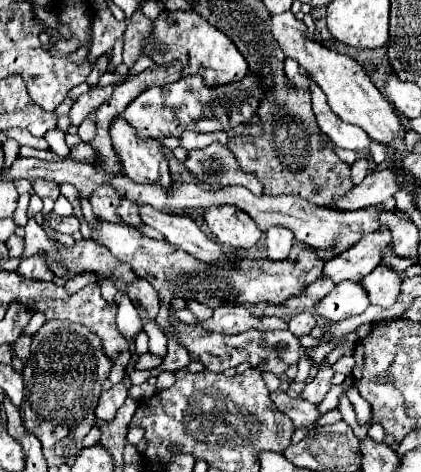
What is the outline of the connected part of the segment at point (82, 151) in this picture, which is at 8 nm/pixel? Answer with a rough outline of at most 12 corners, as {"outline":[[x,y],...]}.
{"outline":[[81,142],[71,148],[69,158],[95,164],[97,152]]}

